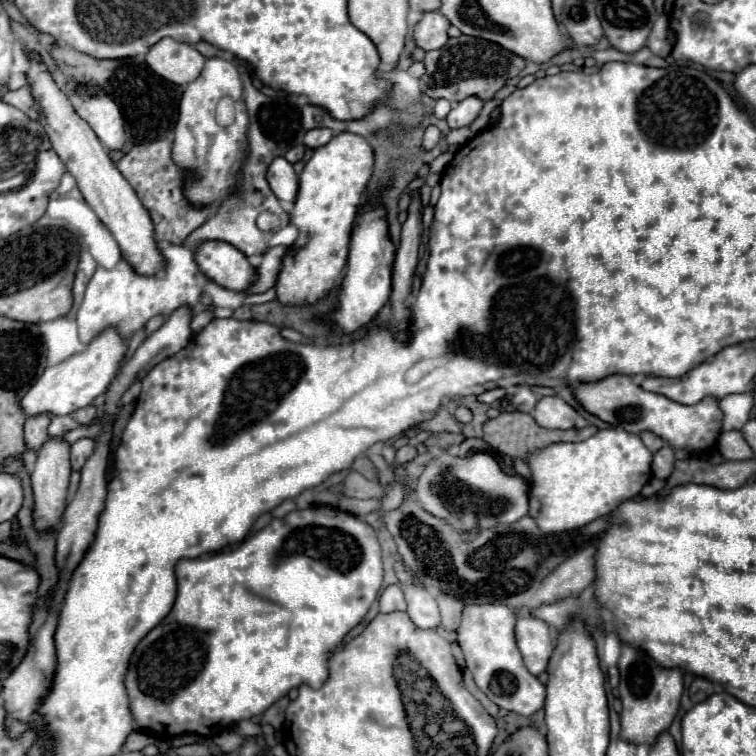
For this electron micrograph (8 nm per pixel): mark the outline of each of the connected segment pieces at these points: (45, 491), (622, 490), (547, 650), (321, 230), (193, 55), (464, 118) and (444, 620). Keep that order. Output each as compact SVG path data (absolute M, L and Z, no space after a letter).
M49 437L41 449L37 451L37 461L35 469L31 473L31 487L33 487L33 497L35 497L35 509L33 509L33 519L35 527L39 531L53 529L57 519L61 517L65 509L65 497L67 497L67 485L69 485L69 449L71 445L63 437Z
M615 427L601 429L593 437L579 443L551 443L543 449L537 449L527 457L527 465L531 469L531 485L533 485L529 515L535 519L537 527L545 535L565 533L571 529L585 527L587 523L615 511L619 503L623 503L625 499L639 495L641 487L647 483L651 475L649 473L651 461L653 461L653 453L643 443L639 443L639 435Z
M521 615L515 623L515 641L529 673L541 675L553 653L549 625L533 615Z
M339 133L325 147L319 147L317 151L313 151L313 157L305 163L305 167L299 175L299 189L297 189L297 197L293 203L293 211L289 215L289 223L293 227L297 227L299 237L287 249L283 261L281 261L279 277L275 283L277 299L281 303L287 303L287 305L315 303L317 299L325 297L335 287L335 283L343 275L343 269L347 263L351 229L353 229L357 213L363 205L371 173L373 173L373 149L367 143L367 139L361 135Z
M171 37L155 43L147 53L147 65L171 83L187 85L201 73L205 57L187 43L179 43Z
M469 97L469 99L463 99L459 103L453 105L453 109L449 111L447 115L447 123L451 129L457 129L457 127L467 127L475 121L475 117L479 115L483 107L483 101L477 99L477 97Z
M439 595L437 603L439 603L439 609L441 609L441 627L445 631L457 631L457 627L461 623L463 603L459 599L447 597L447 595Z

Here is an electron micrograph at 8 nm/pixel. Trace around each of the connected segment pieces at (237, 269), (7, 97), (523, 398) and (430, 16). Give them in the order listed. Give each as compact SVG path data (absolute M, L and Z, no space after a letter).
M203 241L195 249L199 269L217 285L231 291L245 291L255 281L255 267L241 251L225 241Z
M21 87L17 91L7 91L3 95L3 101L9 103L9 105L13 105L13 107L17 107L17 109L21 109L31 119L37 119L39 117L37 111L35 111L35 107L33 107L33 95L31 95L31 89L29 87Z
M521 385L519 391L515 393L515 397L511 399L511 403L515 405L517 411L521 411L521 413L531 413L533 407L537 405L537 399L535 399L533 391L531 391L527 385Z
M427 11L413 27L413 41L423 51L441 49L447 43L447 29L451 27L449 19L445 19L439 11Z

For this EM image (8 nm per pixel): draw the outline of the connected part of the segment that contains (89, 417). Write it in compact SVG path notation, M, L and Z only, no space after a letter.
M87 405L87 407L75 411L75 419L77 419L81 425L89 425L89 423L97 417L97 411L99 411L99 409L97 409L95 405Z

